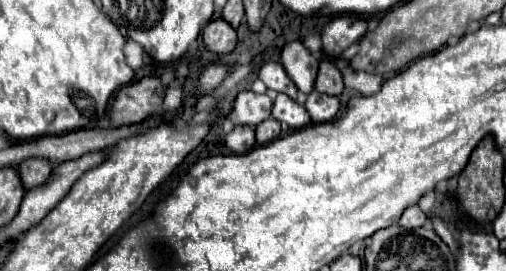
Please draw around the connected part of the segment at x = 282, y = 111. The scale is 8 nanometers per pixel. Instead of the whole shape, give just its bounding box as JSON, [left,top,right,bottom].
[272,94,310,128]

